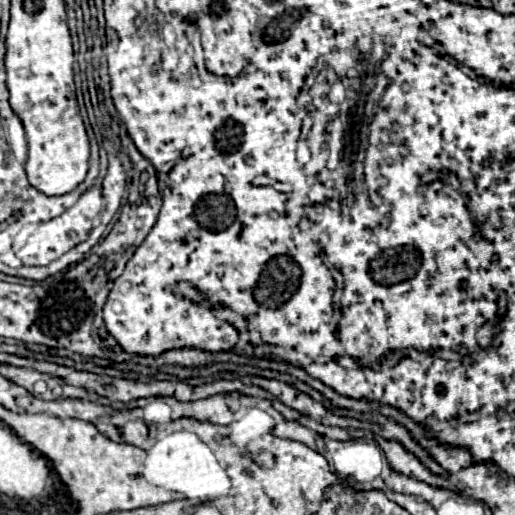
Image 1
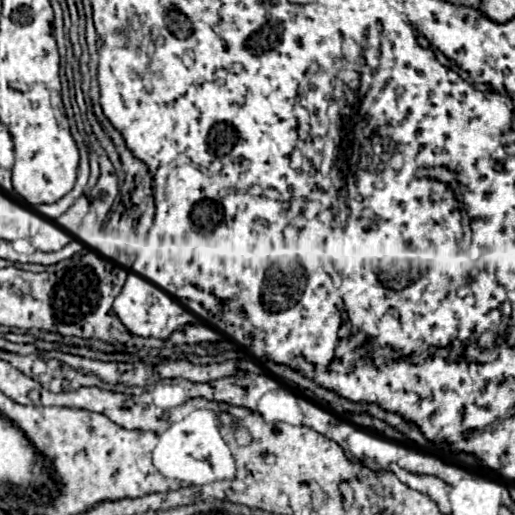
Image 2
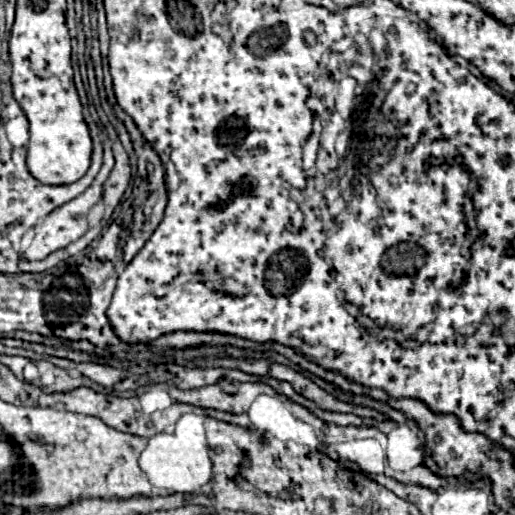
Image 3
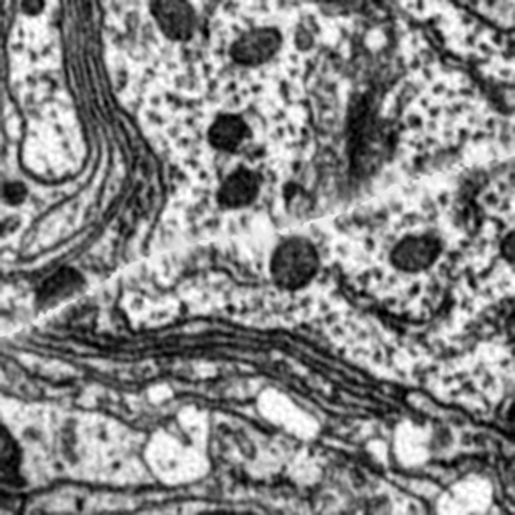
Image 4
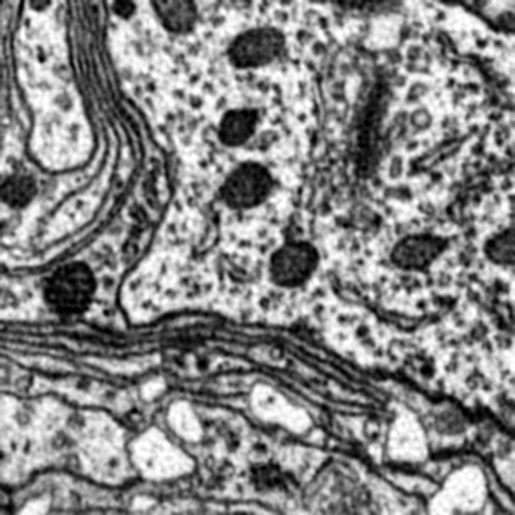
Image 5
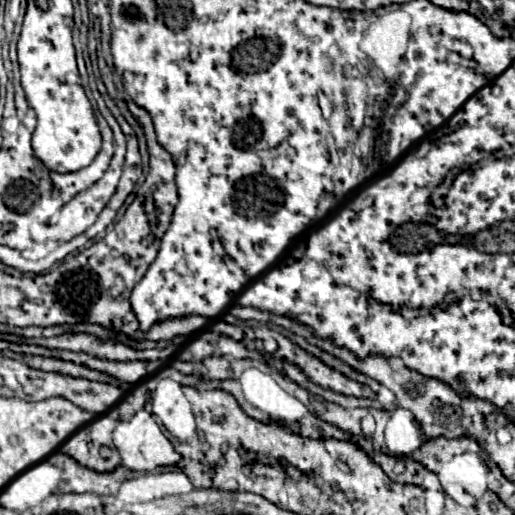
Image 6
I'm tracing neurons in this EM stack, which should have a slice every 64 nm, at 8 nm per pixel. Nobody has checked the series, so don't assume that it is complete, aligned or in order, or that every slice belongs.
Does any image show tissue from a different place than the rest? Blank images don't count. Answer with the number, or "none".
none

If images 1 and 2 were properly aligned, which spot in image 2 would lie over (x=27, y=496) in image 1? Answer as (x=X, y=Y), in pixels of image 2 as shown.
(x=35, y=493)

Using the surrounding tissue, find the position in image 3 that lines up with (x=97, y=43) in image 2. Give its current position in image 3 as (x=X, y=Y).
(x=108, y=34)

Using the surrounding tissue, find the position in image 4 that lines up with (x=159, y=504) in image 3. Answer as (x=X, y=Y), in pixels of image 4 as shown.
(x=165, y=502)

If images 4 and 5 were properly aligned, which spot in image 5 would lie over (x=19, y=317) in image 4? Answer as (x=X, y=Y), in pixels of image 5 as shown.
(x=23, y=311)

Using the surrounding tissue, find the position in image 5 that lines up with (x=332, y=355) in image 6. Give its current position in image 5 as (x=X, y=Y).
(x=336, y=360)

